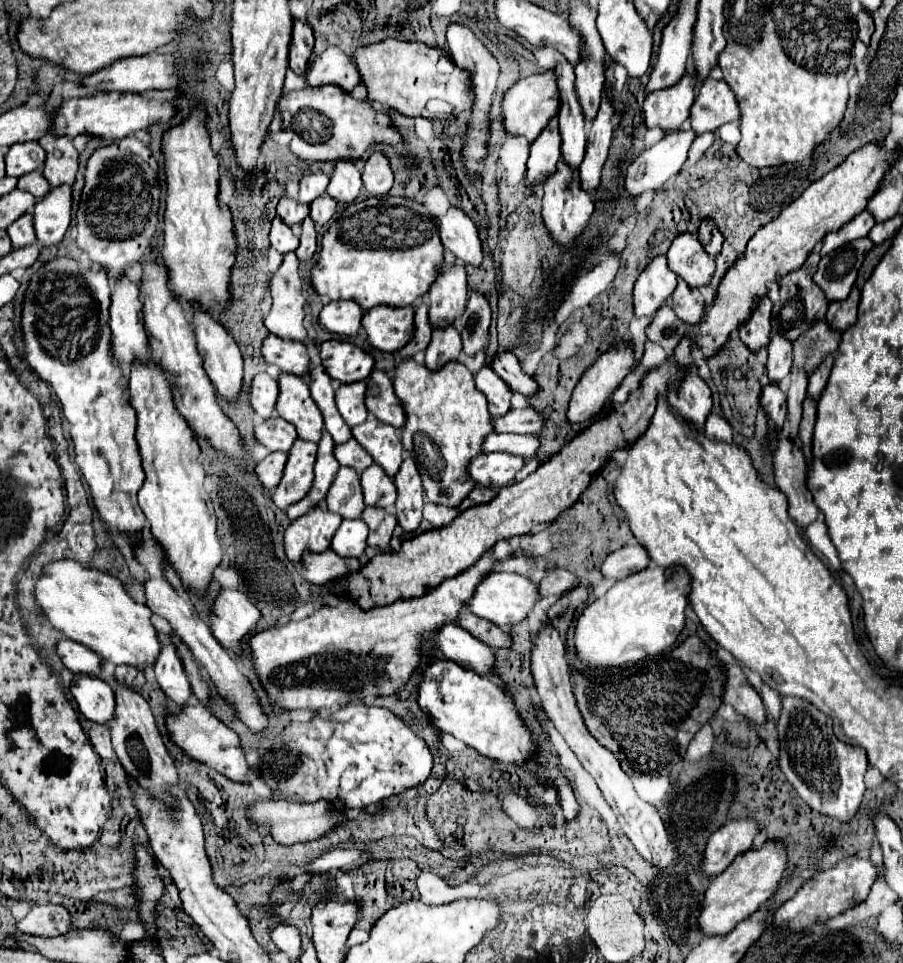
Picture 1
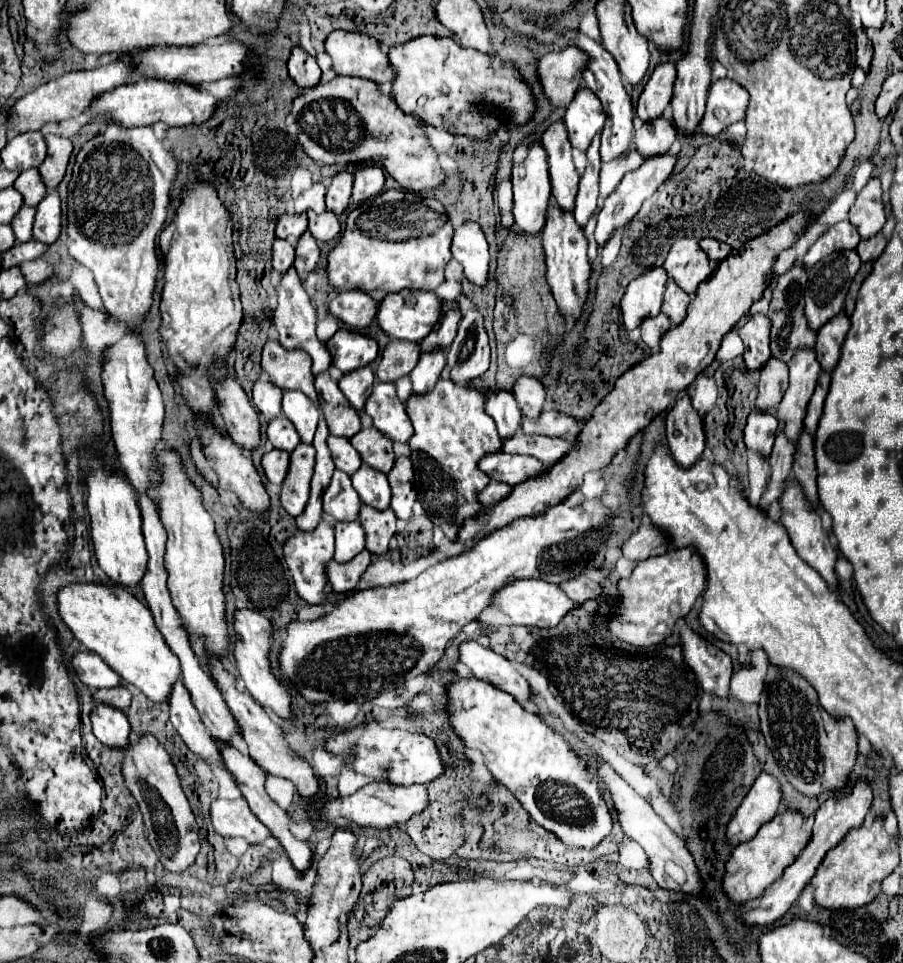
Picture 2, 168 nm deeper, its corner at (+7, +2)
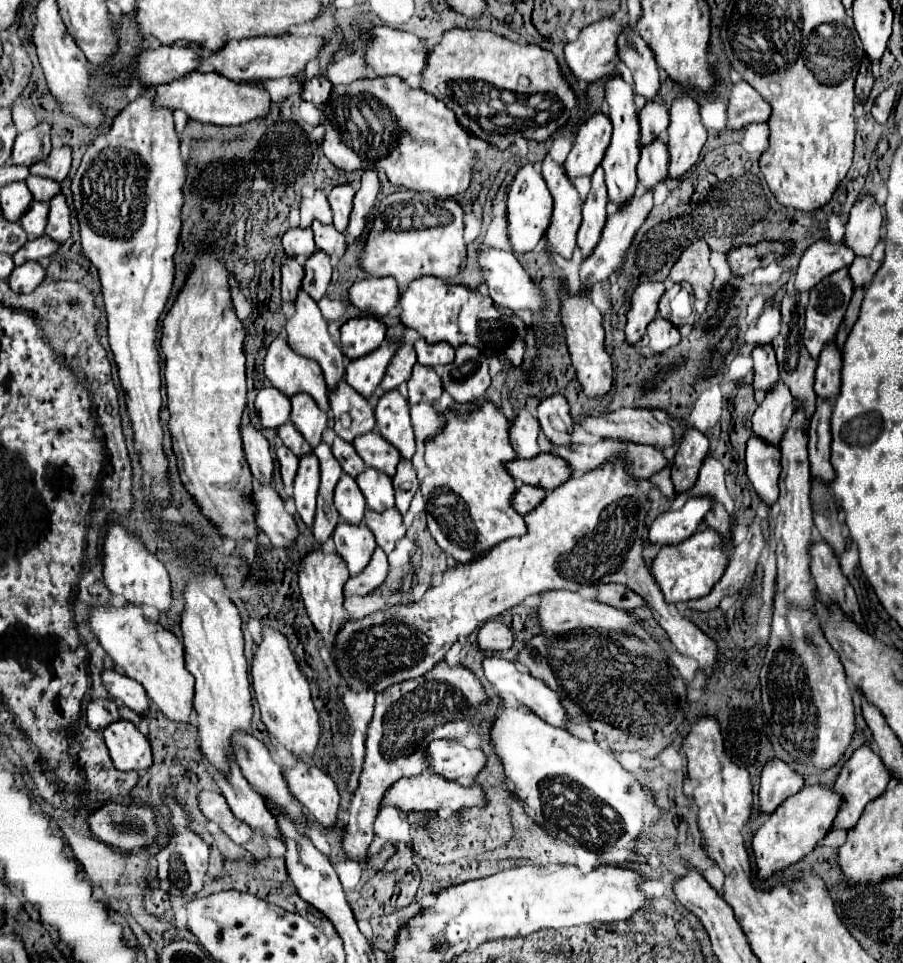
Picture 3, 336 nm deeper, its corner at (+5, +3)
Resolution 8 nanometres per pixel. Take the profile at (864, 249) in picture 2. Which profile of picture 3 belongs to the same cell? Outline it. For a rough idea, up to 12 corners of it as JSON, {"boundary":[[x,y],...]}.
{"boundary":[[855,257],[849,267],[853,289],[869,287],[881,265]]}

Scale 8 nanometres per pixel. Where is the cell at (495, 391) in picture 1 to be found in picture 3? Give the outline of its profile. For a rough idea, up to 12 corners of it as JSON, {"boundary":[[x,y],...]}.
{"boundary":[[525,409],[511,423],[517,459],[541,453],[539,421]]}

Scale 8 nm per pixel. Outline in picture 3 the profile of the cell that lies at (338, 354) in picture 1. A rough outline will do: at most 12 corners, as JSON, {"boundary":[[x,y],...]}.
{"boundary":[[355,317],[341,327],[343,353],[357,359],[385,341],[385,323]]}

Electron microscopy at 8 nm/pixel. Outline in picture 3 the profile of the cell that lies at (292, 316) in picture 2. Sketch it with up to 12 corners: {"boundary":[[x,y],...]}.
{"boundary":[[301,291],[287,323],[289,347],[317,359],[329,391],[345,375],[317,303]]}

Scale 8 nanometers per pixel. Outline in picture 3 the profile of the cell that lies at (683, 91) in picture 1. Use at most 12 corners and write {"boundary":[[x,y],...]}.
{"boundary":[[659,139],[641,149],[637,177],[645,191],[667,179],[669,153]]}

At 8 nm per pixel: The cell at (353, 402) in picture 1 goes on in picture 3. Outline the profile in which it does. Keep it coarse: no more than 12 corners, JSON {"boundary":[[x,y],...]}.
{"boundary":[[385,341],[349,361],[345,381],[369,399],[403,345]]}

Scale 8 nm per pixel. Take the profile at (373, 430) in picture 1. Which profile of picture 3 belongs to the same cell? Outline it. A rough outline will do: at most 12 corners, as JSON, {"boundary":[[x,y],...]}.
{"boundary":[[379,433],[355,437],[367,467],[395,475],[401,459]]}

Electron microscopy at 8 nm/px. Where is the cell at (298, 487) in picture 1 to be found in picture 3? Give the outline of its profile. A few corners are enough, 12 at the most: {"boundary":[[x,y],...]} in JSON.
{"boundary":[[301,457],[293,493],[297,511],[313,527],[319,461]]}

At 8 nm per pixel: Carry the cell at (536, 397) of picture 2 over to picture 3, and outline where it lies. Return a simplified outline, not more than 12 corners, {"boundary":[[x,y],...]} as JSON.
{"boundary":[[557,393],[537,407],[545,437],[571,445],[573,417]]}

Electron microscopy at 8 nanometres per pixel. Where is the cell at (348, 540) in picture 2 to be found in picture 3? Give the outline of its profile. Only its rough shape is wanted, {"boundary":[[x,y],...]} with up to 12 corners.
{"boundary":[[339,521],[337,555],[351,575],[367,567],[377,547],[365,523]]}

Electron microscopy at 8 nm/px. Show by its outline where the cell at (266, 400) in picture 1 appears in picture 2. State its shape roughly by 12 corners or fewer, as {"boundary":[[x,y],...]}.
{"boundary":[[253,384],[253,404],[267,418],[281,414],[281,388]]}

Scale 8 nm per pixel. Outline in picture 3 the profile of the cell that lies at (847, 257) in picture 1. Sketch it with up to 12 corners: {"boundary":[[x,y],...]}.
{"boundary":[[847,269],[809,295],[805,347],[817,361],[853,295]]}

